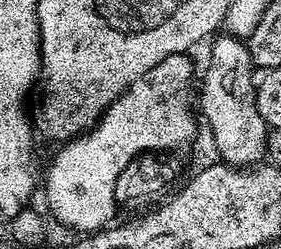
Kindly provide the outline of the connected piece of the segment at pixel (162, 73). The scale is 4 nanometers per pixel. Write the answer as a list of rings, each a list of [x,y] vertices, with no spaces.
[[[186,54],[168,56],[152,72],[144,72],[136,84],[128,87],[105,114],[87,133],[79,134],[61,147],[62,150],[50,162],[46,170],[46,202],[50,205],[50,214],[70,230],[78,232],[97,232],[109,227],[116,203],[114,201],[114,179],[133,159],[147,152],[171,152],[177,146],[189,144],[190,133],[194,130],[196,110],[186,103]]]

